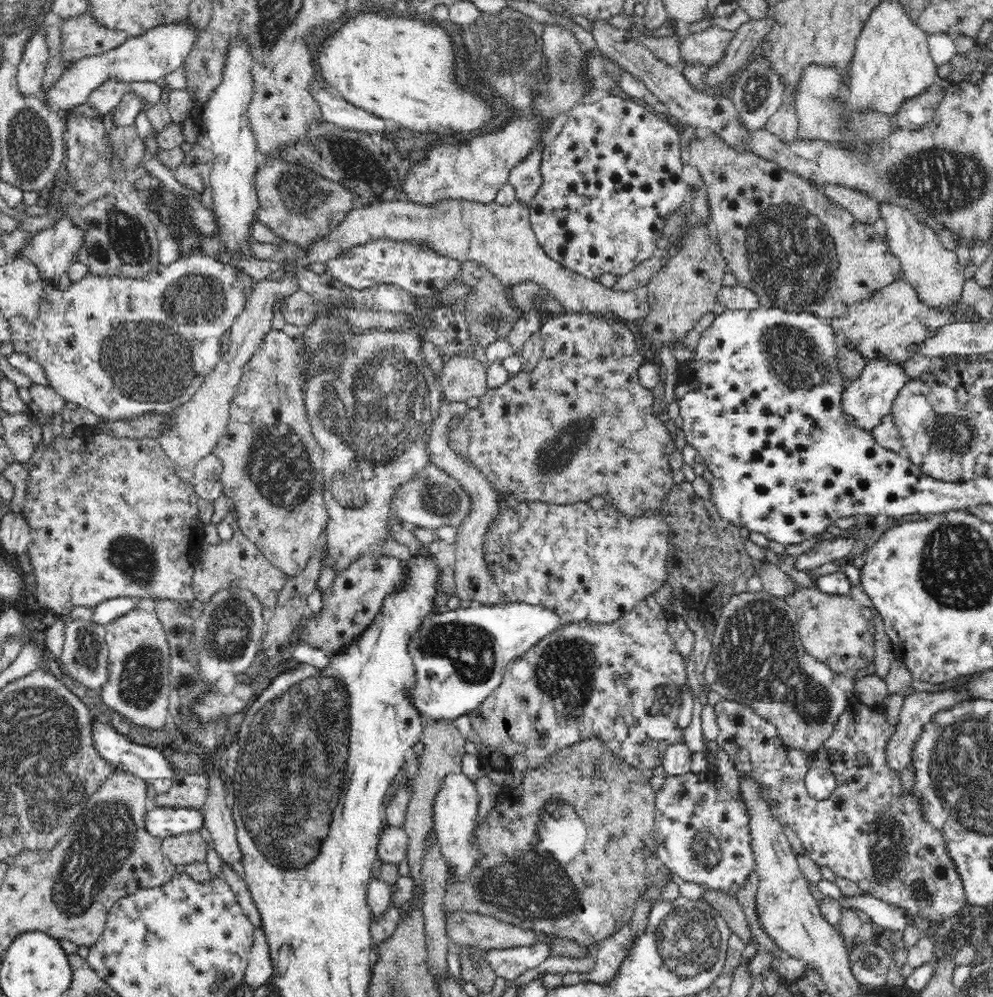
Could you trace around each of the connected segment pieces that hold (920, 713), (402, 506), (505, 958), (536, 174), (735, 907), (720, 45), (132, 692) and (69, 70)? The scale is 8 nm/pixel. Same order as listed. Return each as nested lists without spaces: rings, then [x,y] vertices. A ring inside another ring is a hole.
[[[916,691],[904,697],[898,724],[895,725],[894,734],[892,734],[890,740],[886,742],[886,766],[890,767],[890,769],[894,769],[894,771],[900,771],[906,768],[911,762],[910,754],[914,740],[923,732],[925,725],[931,723],[934,714],[943,709],[948,709],[951,705],[958,704],[958,702],[962,700],[970,701],[968,693],[950,691],[928,693],[926,691]]]
[[[426,466],[416,473],[410,481],[400,484],[391,497],[390,510],[401,522],[410,522],[415,527],[440,528],[440,526],[458,527],[462,520],[470,514],[472,499],[463,491],[462,486],[438,466]]]
[[[550,941],[533,945],[530,947],[490,950],[485,952],[485,960],[498,977],[514,980],[525,970],[538,967],[551,956]]]
[[[544,140],[536,144],[536,148],[520,164],[516,164],[508,174],[508,183],[515,189],[516,198],[528,206],[542,184],[540,163],[543,148]]]
[[[706,891],[702,899],[706,900],[723,922],[726,922],[729,932],[735,932],[745,945],[753,941],[746,913],[742,911],[742,905],[738,902],[736,895],[727,896],[724,893]]]
[[[712,26],[705,31],[686,35],[680,39],[681,62],[702,63],[706,67],[712,67],[716,62],[719,63],[722,60],[724,50],[728,48],[735,34],[736,31]]]
[[[136,608],[109,622],[105,629],[112,666],[109,682],[100,690],[104,704],[138,726],[162,730],[169,719],[170,692],[170,649],[163,624],[155,612]]]
[[[186,18],[181,23],[160,25],[140,36],[129,37],[118,48],[112,48],[108,52],[74,60],[65,67],[59,81],[47,90],[47,100],[44,102],[54,102],[59,108],[58,112],[63,116],[74,110],[86,108],[89,94],[110,79],[116,79],[116,82],[125,85],[129,82],[163,80],[166,74],[182,66],[182,61],[190,54],[198,35],[196,27]]]

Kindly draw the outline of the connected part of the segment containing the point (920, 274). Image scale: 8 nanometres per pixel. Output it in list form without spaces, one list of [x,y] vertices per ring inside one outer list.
[[[880,204],[879,213],[887,226],[887,244],[900,259],[902,276],[914,287],[918,299],[936,311],[953,311],[953,306],[961,300],[965,280],[955,251],[942,247],[942,241],[928,224],[918,221],[914,214],[904,207],[893,204]]]

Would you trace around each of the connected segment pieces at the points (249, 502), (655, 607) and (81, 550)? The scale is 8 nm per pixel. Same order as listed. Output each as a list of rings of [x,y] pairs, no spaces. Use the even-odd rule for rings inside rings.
[[[272,329],[266,333],[262,345],[243,368],[241,380],[229,405],[227,431],[219,438],[215,448],[215,455],[222,462],[222,494],[234,504],[241,532],[258,547],[266,560],[289,577],[300,574],[306,568],[312,548],[329,521],[322,498],[325,490],[323,449],[315,439],[306,416],[300,348],[298,340],[286,336],[284,330]]]
[[[648,595],[644,600],[638,603],[630,612],[625,612],[622,618],[618,618],[610,624],[592,624],[590,622],[566,623],[558,627],[556,631],[550,632],[548,636],[544,636],[538,644],[534,644],[520,658],[516,658],[508,664],[500,686],[492,691],[492,694],[486,698],[480,706],[477,706],[472,712],[469,712],[469,718],[473,727],[472,740],[478,749],[478,755],[481,760],[484,760],[492,769],[499,769],[508,772],[513,778],[521,775],[526,769],[535,769],[537,766],[543,765],[550,755],[558,752],[562,747],[567,747],[577,742],[586,740],[586,738],[600,738],[611,748],[614,748],[622,760],[630,763],[633,767],[641,770],[644,768],[658,768],[663,764],[663,755],[666,748],[670,745],[683,742],[683,728],[680,728],[677,733],[665,733],[656,735],[652,732],[652,728],[646,726],[644,718],[658,718],[650,714],[650,698],[652,698],[652,688],[654,686],[662,686],[666,682],[672,682],[673,691],[678,691],[680,687],[687,682],[685,658],[674,647],[672,636],[668,633],[669,615],[658,604],[655,595]],[[617,716],[622,716],[625,719],[628,727],[628,736],[623,742],[616,740],[615,720]]]
[[[77,425],[75,435],[71,438],[54,437],[54,440],[47,445],[44,439],[40,441],[25,463],[23,466],[30,472],[30,480],[27,484],[28,491],[25,494],[22,513],[32,535],[27,552],[32,564],[36,602],[45,608],[49,615],[53,613],[66,619],[75,610],[74,606],[88,606],[94,610],[100,602],[120,597],[170,599],[186,603],[194,600],[193,574],[201,553],[201,543],[204,542],[203,525],[198,518],[198,496],[194,492],[193,485],[182,481],[176,475],[174,461],[164,452],[158,438],[115,437],[111,432],[102,431],[99,425]]]

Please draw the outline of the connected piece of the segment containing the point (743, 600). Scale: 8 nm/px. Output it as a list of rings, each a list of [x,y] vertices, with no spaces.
[[[747,590],[728,597],[721,611],[722,618],[717,622],[711,638],[710,660],[700,679],[701,684],[708,683],[711,690],[718,692],[722,699],[752,707],[760,717],[774,724],[785,748],[792,747],[806,751],[806,754],[820,748],[833,735],[838,717],[849,704],[855,685],[850,674],[834,673],[826,663],[808,654],[798,632],[799,620],[784,598],[764,590],[757,593]]]

